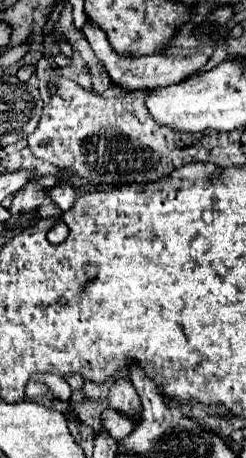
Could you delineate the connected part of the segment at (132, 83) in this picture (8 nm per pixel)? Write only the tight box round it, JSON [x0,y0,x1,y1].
[84,22,208,90]

